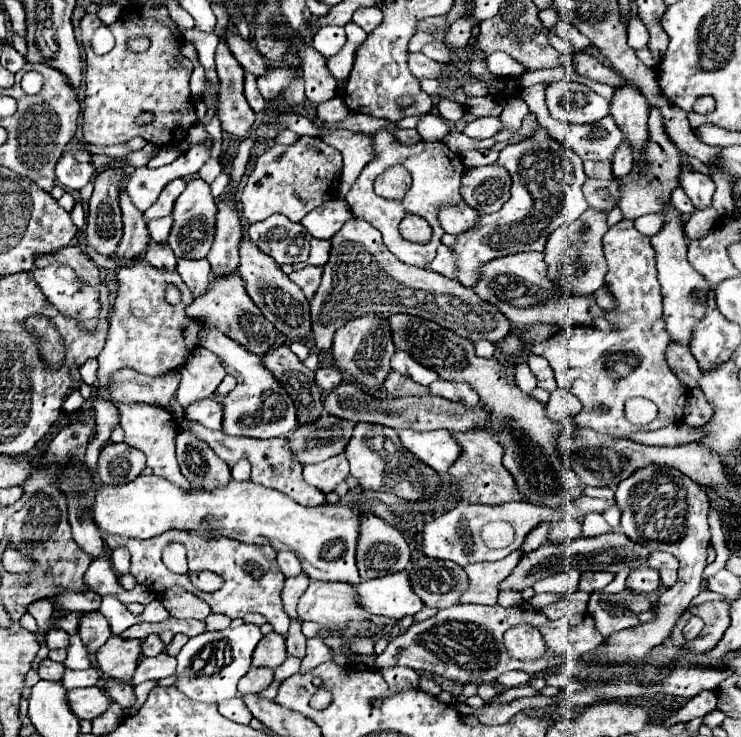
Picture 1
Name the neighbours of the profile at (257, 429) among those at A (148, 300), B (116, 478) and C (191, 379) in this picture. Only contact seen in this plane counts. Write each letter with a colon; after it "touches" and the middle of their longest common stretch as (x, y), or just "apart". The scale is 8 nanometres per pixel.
A: touches (198, 334)
B: apart
C: touches (217, 356)

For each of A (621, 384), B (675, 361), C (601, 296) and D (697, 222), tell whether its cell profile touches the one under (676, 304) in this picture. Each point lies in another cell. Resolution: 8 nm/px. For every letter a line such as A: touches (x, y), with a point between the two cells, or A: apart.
A: touches (660, 289)
B: touches (679, 342)
C: apart
D: touches (685, 233)

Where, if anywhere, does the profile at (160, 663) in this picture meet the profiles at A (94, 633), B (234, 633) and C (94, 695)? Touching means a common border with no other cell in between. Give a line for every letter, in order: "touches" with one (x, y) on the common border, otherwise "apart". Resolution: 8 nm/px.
A: apart
B: touches (176, 665)
C: apart

